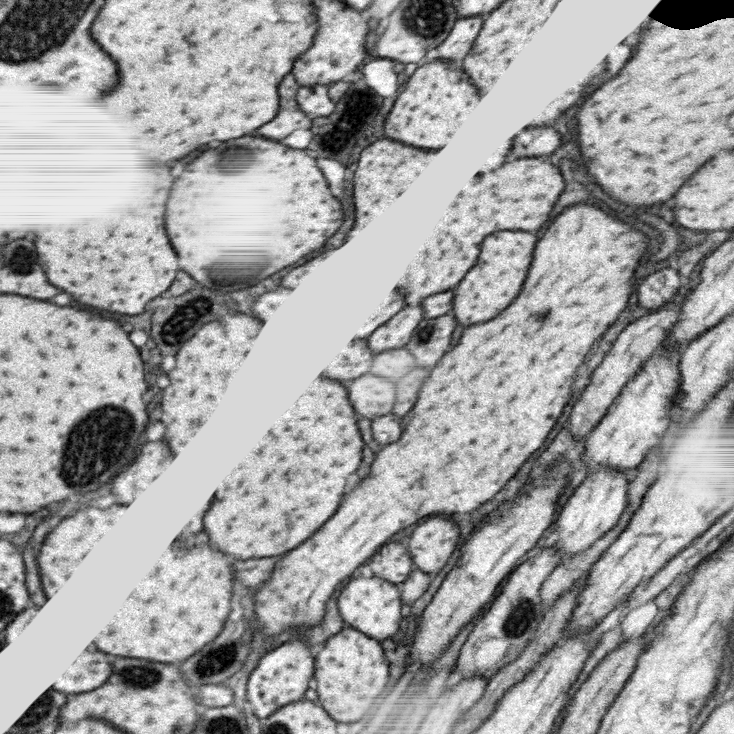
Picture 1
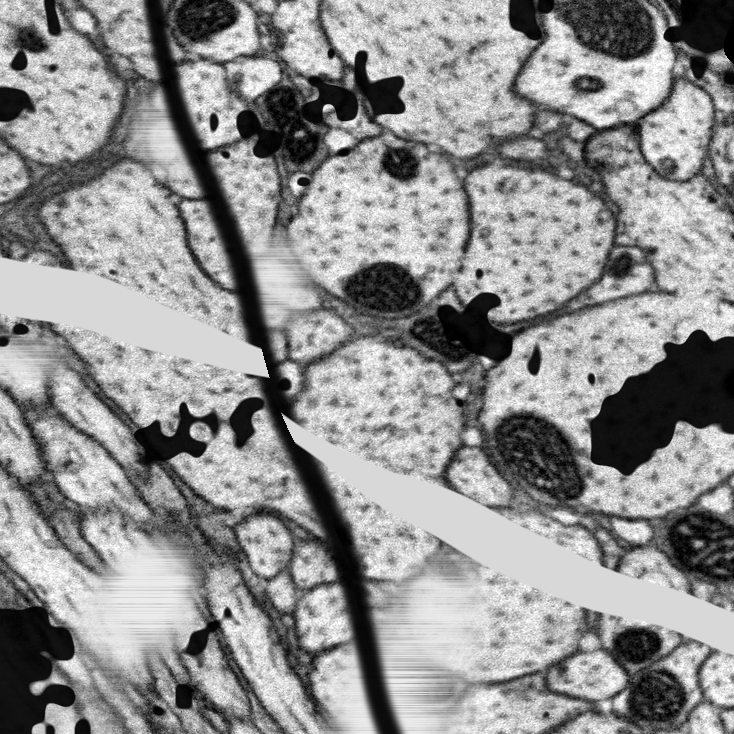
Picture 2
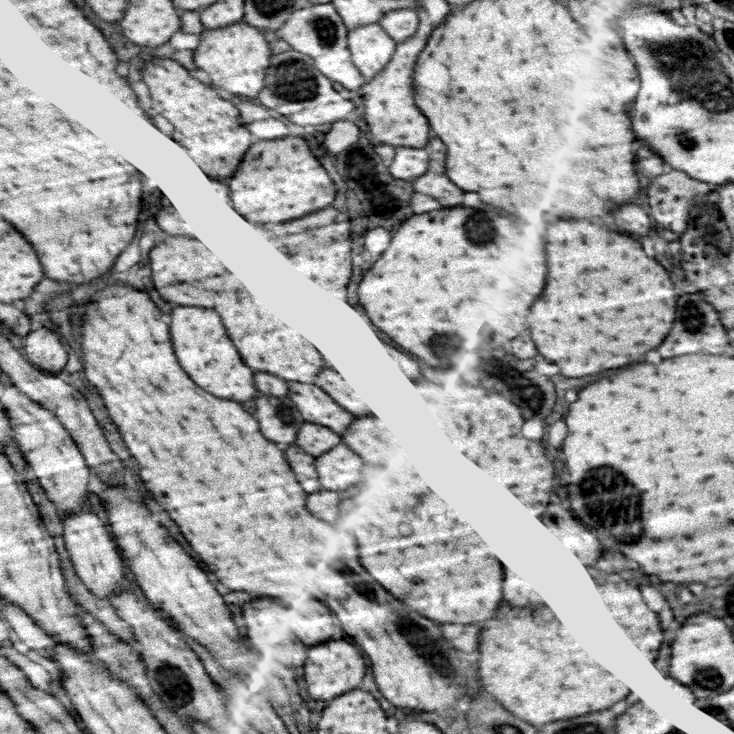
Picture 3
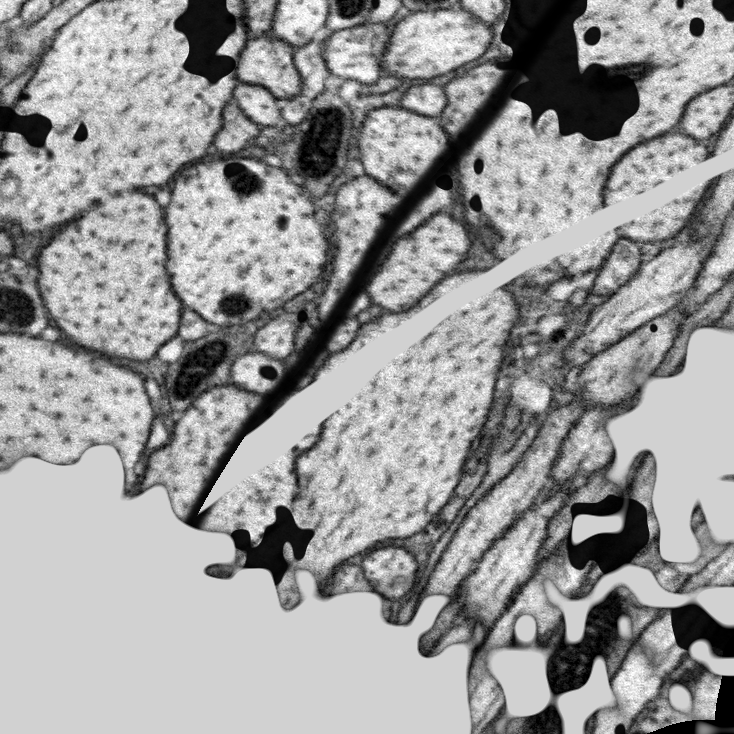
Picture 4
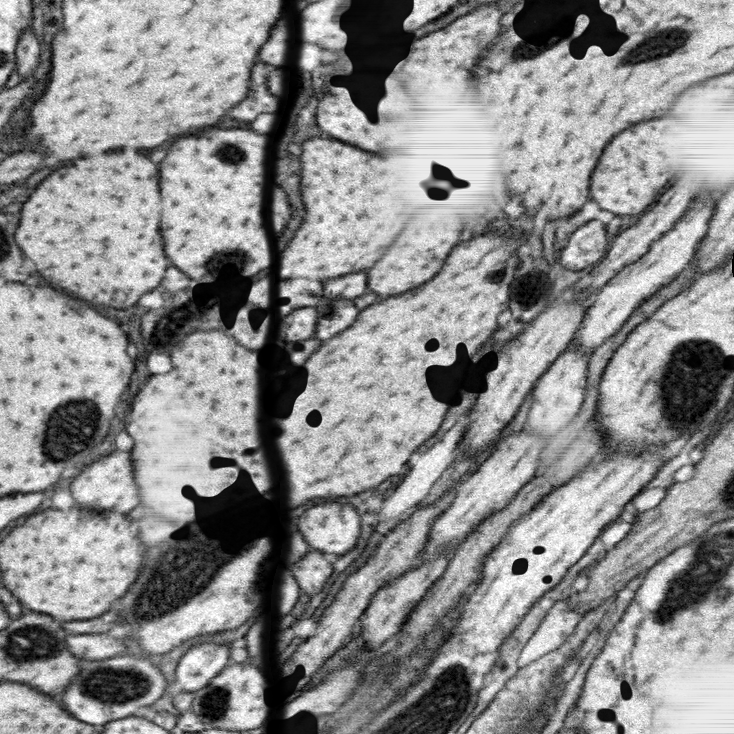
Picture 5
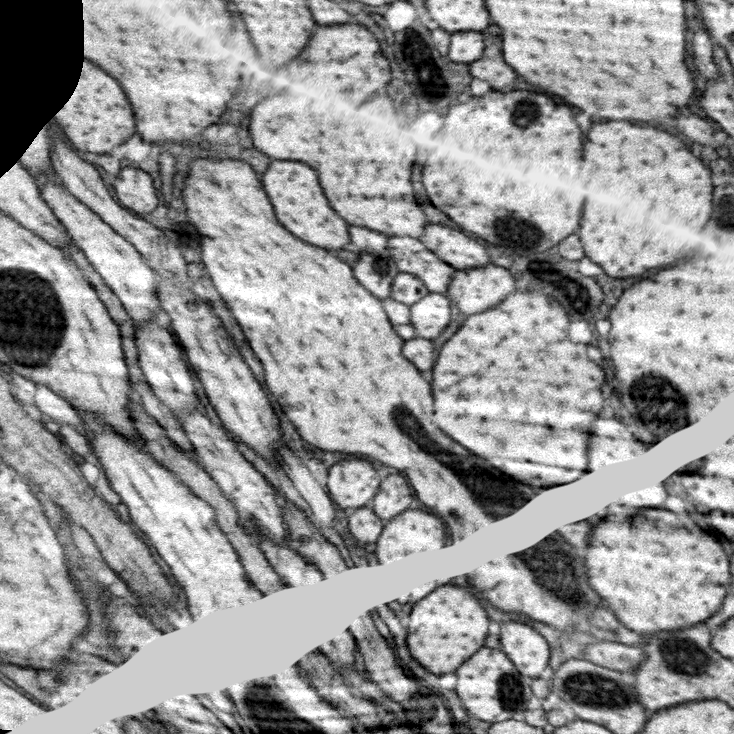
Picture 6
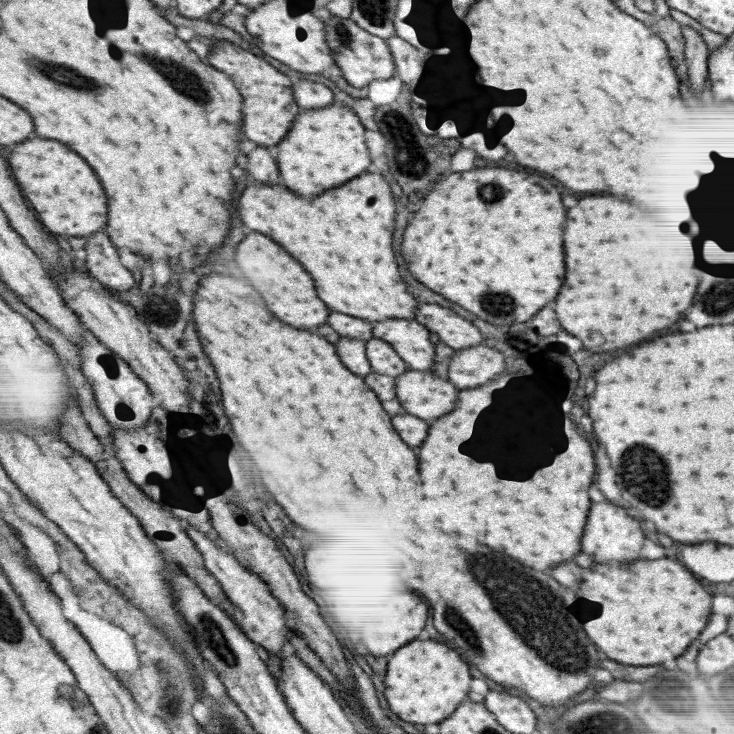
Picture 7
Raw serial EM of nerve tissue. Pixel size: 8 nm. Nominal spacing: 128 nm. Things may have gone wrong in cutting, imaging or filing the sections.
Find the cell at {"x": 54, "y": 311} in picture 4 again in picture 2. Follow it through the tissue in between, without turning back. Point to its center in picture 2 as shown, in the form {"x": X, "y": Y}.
{"x": 540, "y": 242}

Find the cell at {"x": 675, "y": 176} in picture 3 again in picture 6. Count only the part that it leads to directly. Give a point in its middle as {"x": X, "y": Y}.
{"x": 721, "y": 100}

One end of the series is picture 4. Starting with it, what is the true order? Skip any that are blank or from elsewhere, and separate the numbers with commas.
4, 7, 5, 6, 3, 1, 2

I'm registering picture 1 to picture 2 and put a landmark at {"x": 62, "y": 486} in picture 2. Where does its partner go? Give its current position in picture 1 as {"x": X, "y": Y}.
{"x": 634, "y": 473}

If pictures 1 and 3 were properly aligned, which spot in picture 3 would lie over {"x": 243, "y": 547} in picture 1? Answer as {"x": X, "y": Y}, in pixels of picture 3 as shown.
{"x": 454, "y": 608}

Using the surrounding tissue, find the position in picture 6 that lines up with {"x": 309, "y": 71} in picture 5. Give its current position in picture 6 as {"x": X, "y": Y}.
{"x": 403, "y": 35}

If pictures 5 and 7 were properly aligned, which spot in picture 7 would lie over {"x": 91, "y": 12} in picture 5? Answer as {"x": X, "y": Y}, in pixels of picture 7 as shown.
{"x": 632, "y": 53}

